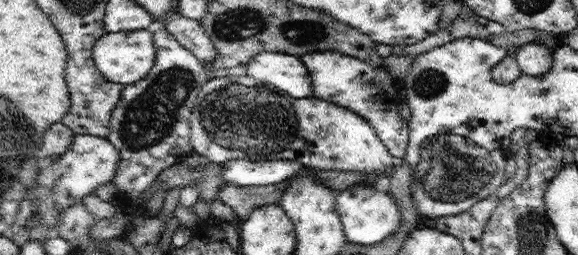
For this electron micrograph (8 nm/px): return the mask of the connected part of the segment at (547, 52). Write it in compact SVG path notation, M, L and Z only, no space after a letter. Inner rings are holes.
M535 41L523 44L518 49L513 56L517 59L522 74L539 76L551 70L553 49Z

